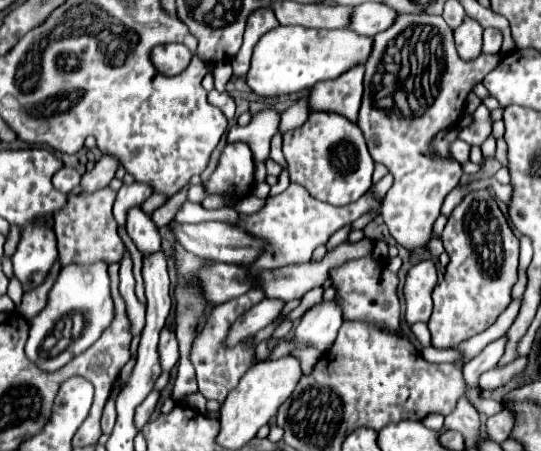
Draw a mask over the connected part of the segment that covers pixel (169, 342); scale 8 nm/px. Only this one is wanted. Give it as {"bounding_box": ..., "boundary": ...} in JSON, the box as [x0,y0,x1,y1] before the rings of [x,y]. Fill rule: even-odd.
{"bounding_box":[158,328,178,372],"boundary":[[[164,328],[160,334],[160,344],[158,344],[158,358],[162,370],[170,372],[174,364],[178,362],[178,340],[174,338],[174,332]]]}

